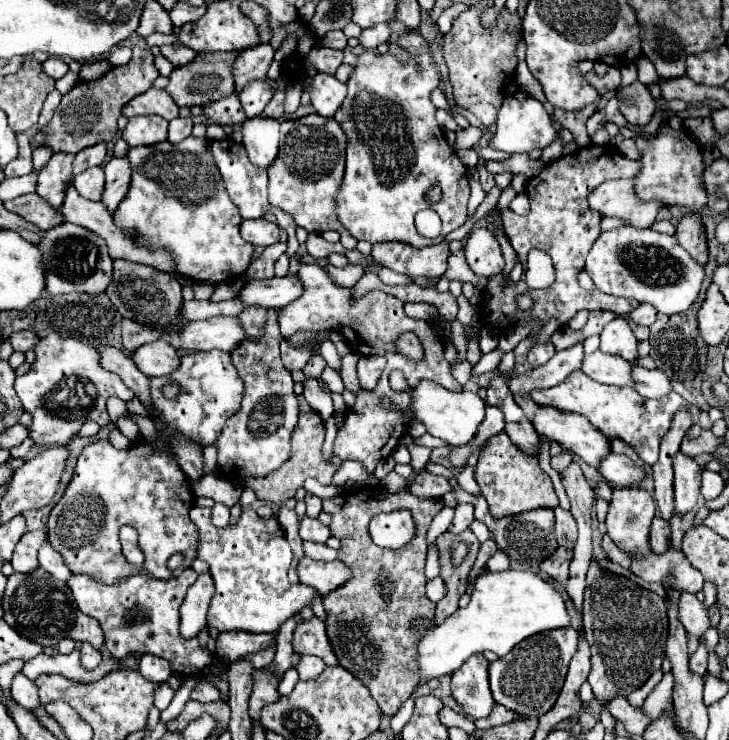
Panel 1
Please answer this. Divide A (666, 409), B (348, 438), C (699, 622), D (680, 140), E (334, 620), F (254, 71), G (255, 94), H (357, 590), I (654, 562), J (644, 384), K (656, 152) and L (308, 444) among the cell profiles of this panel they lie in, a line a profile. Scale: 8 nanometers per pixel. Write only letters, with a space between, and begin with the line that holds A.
A
B
C
D K
E H
F
G
I
J
L

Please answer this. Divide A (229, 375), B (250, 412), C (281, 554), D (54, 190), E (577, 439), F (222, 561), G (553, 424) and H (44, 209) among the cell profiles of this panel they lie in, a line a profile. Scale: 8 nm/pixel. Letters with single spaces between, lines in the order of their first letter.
A
B
C F
D
E G
H

